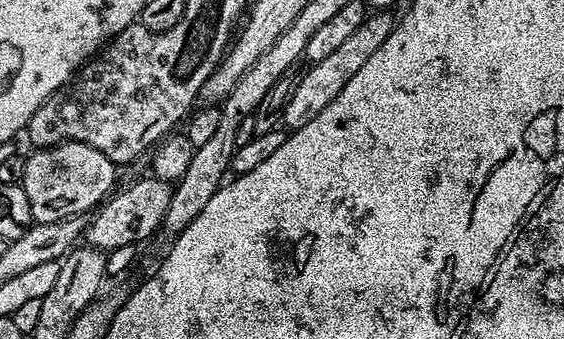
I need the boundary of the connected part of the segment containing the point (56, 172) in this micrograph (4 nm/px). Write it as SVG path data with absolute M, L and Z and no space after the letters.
M66 140L63 144L40 148L32 153L31 157L28 155L23 161L21 183L25 198L29 198L31 219L36 224L57 222L61 218L90 213L98 209L116 187L116 164L105 158L101 150L95 150L85 142Z

